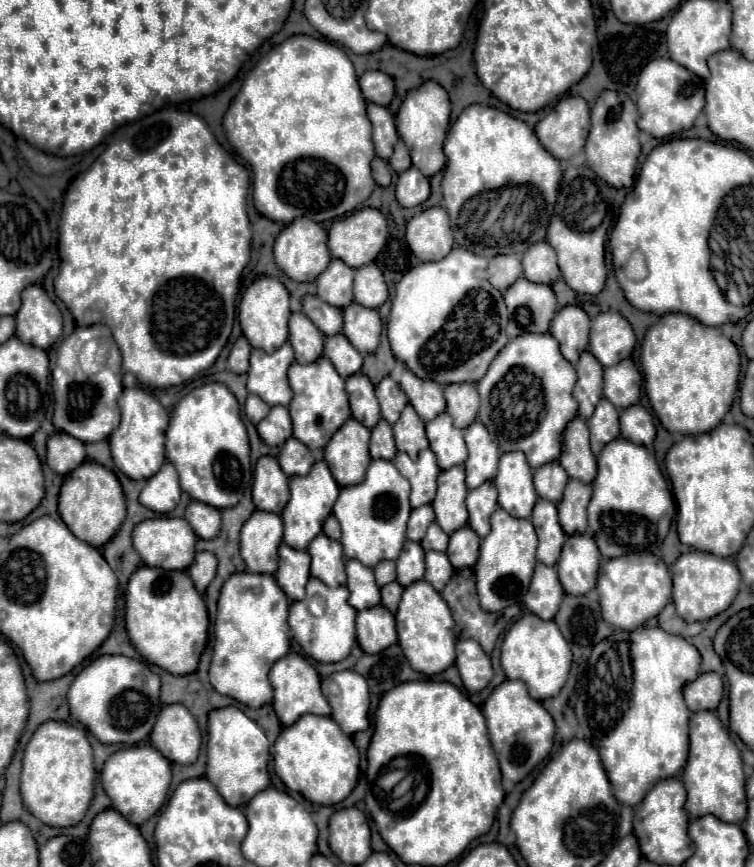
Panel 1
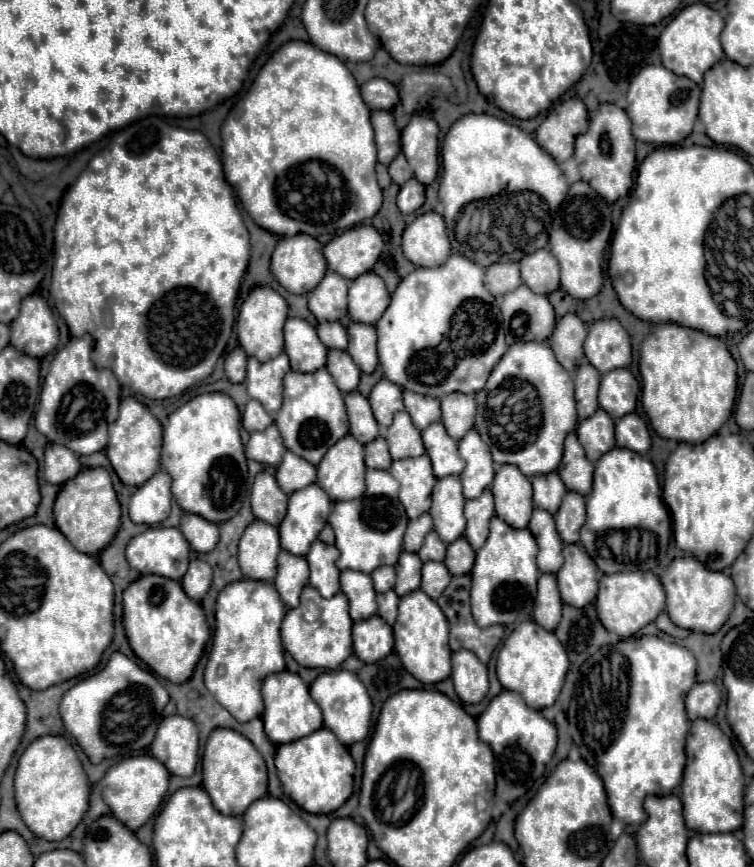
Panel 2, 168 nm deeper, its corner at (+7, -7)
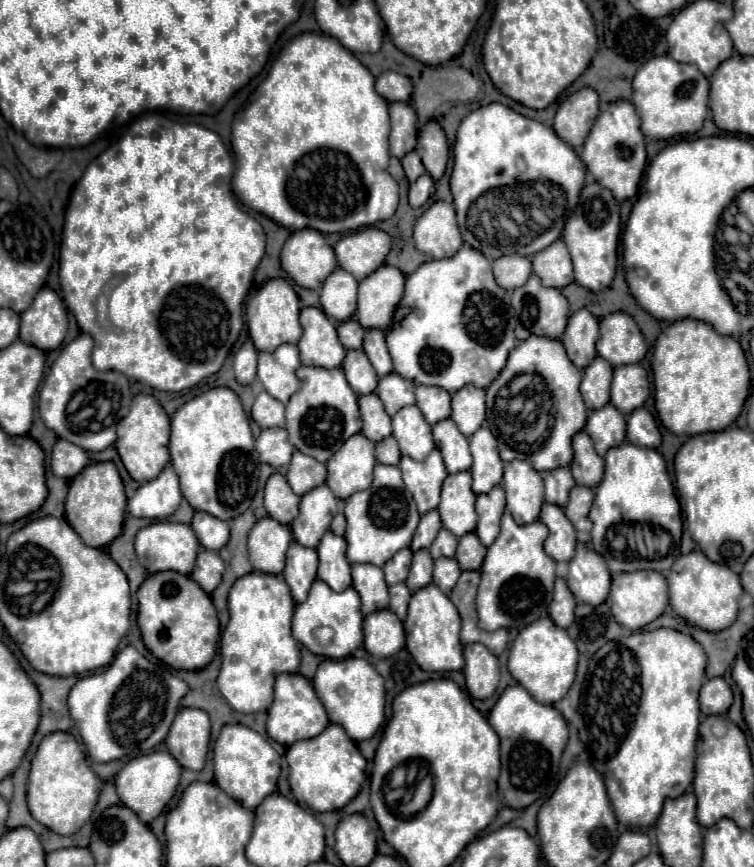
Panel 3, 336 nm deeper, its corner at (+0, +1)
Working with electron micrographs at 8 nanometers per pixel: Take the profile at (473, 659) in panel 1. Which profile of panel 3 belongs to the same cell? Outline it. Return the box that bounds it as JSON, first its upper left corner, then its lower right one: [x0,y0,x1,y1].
[464,644,500,698]

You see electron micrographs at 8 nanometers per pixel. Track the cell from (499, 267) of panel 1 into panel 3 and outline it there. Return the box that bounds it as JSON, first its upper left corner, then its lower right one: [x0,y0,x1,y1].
[492,256,532,290]

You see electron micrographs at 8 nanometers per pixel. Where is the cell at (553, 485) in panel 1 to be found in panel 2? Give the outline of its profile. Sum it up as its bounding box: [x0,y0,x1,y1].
[531,472,567,514]

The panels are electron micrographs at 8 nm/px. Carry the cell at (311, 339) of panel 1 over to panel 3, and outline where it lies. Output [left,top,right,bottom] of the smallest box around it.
[298,308,344,368]

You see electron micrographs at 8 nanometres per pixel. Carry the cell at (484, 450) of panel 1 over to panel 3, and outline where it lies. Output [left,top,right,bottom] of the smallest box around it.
[468,426,504,494]

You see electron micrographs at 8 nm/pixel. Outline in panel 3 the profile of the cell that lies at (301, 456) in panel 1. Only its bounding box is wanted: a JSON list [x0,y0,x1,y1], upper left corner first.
[286,450,326,496]

